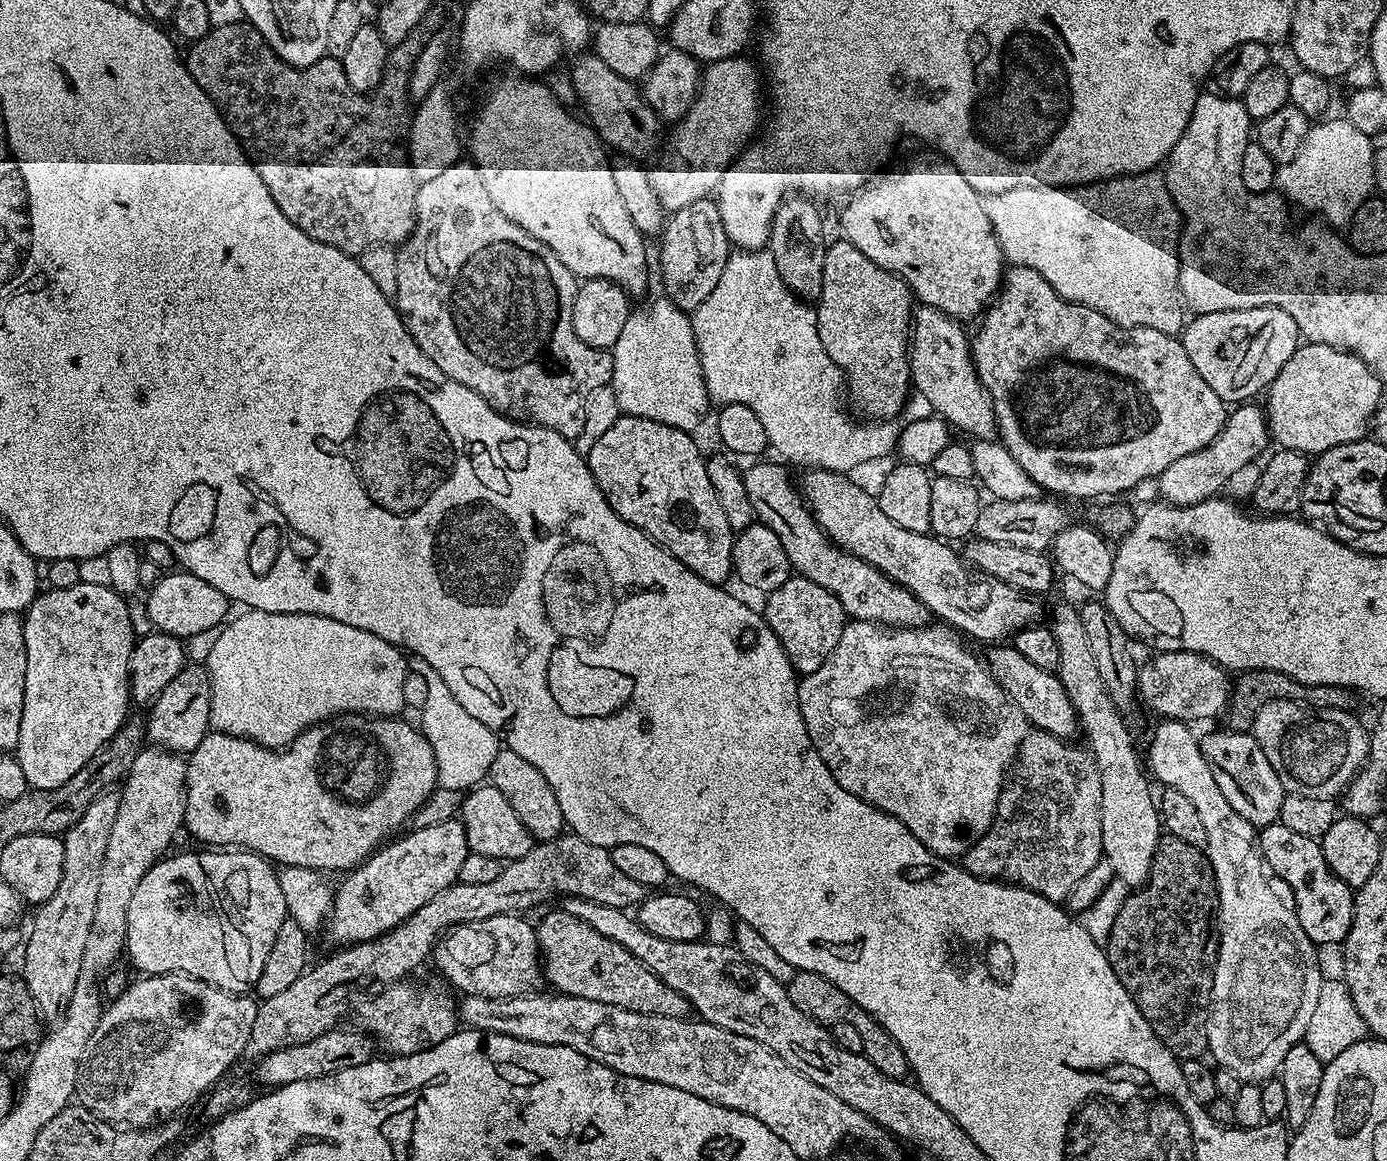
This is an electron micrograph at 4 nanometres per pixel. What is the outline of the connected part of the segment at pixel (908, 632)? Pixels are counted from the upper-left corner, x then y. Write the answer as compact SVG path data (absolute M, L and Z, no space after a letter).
M852 620L851 622L845 623L844 629L842 630L842 638L838 638L838 646L834 646L834 650L830 650L830 658L826 658L826 662L822 662L822 666L818 666L816 672L812 672L809 676L803 677L803 679L797 683L796 693L798 694L798 706L802 710L802 722L806 722L806 730L810 734L814 746L818 750L822 762L826 762L826 766L834 774L838 786L842 786L842 790L846 790L850 794L862 798L867 804L873 804L878 810L882 810L886 814L898 818L898 822L902 822L906 826L906 830L910 830L910 834L914 834L914 838L918 838L918 842L922 842L922 846L926 846L926 850L930 850L935 856L960 858L972 847L975 841L981 840L981 838L984 837L985 833L988 832L988 827L994 823L1000 792L1004 788L1006 777L1009 775L1010 769L1013 767L1014 761L1020 751L1020 744L1030 731L1030 725L1028 720L1022 714L1022 710L1018 710L1018 706L1014 706L1012 699L998 686L998 682L992 677L991 672L988 671L985 661L981 659L981 657L979 660L978 657L972 656L971 650L963 644L965 641L961 639L951 627L932 627L933 626L925 626L922 628L885 628L878 624L871 624L865 620Z

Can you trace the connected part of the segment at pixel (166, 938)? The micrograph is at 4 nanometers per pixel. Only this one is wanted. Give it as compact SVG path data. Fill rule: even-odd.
M247 850L200 851L204 852L184 852L181 856L169 855L167 858L161 858L144 875L142 882L138 882L134 894L130 897L130 908L126 914L128 923L126 956L127 959L132 959L133 966L140 974L157 976L167 972L185 972L186 975L198 978L202 982L210 982L216 988L244 994L249 991L250 986L255 986L258 982L258 974L262 974L262 966L266 966L266 954L270 954L270 946L274 946L274 934L278 934L278 926L282 926L282 922L289 919L286 898L282 898L282 886L278 886L277 869L264 857Z

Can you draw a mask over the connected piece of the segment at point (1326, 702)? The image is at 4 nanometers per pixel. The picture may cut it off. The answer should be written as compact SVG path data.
M1254 670L1239 673L1233 681L1231 695L1226 709L1228 716L1227 727L1231 731L1247 731L1252 727L1258 710L1268 701L1292 700L1295 704L1305 704L1307 708L1337 708L1343 712L1352 712L1355 709L1357 693L1351 688L1330 686L1329 684L1306 684L1280 671Z

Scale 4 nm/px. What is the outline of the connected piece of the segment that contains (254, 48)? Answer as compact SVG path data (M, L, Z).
M434 6L430 10L426 10L426 14L414 26L414 30L410 30L410 34L406 34L406 38L402 38L402 42L391 45L388 61L380 79L380 85L377 88L373 88L367 98L361 99L364 101L357 108L352 104L348 104L345 108L338 109L337 112L337 57L325 55L324 59L314 62L310 66L296 68L293 64L287 64L282 57L277 56L275 50L264 41L258 29L253 24L247 22L213 26L201 40L195 41L189 47L192 49L189 50L188 56L186 52L186 63L188 65L188 72L194 78L194 82L198 82L198 86L208 95L210 102L214 102L214 106L220 112L220 117L226 122L226 126L232 131L236 141L240 143L241 150L248 155L248 160L254 166L254 170L258 170L258 178L262 178L262 182L266 182L266 190L270 190L270 198L274 198L278 210L282 210L282 214L286 214L286 218L290 218L290 222L294 222L294 226L298 226L298 230L310 234L310 238L314 238L326 246L334 246L346 253L347 256L359 257L360 253L379 244L389 246L403 244L409 234L411 234L412 227L416 225L416 190L418 181L412 174L412 165L408 163L408 153L406 151L406 137L410 123L408 83L410 82L410 70L414 66L418 54L422 54L422 46L426 46L426 42L430 42L433 34L441 31L444 27L444 12L440 9L440 6Z

